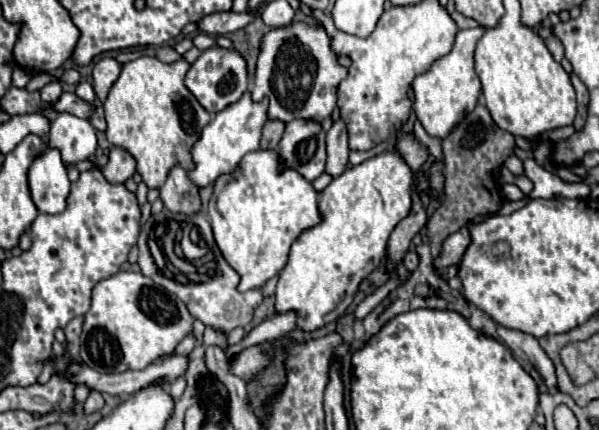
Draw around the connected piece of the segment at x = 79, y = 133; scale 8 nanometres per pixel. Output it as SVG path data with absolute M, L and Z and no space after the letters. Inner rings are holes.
M68 112L58 114L50 124L50 144L62 152L66 164L86 160L96 150L96 130L88 120L80 120Z

